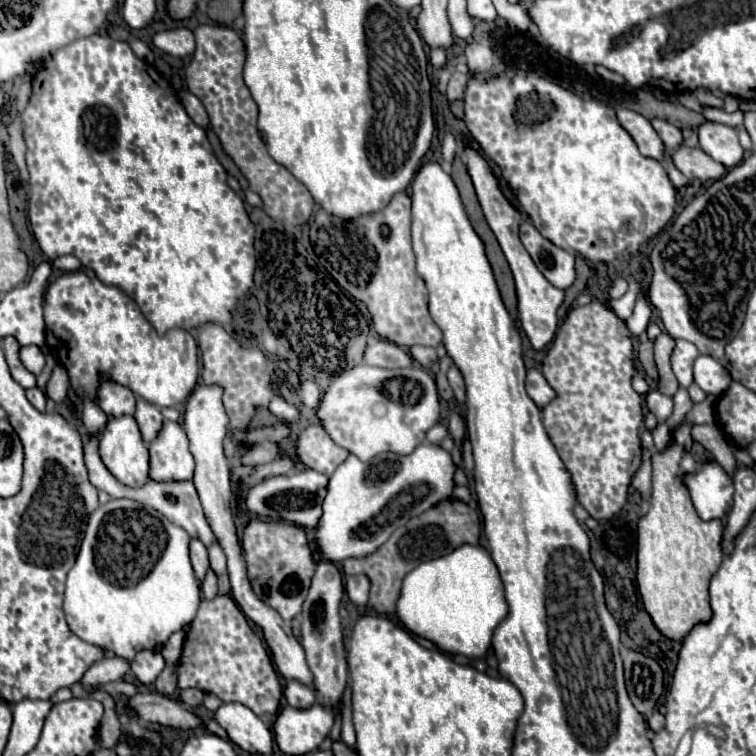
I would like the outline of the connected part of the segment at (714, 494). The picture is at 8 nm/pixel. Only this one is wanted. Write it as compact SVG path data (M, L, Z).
M715 461L701 463L693 473L685 473L683 485L689 489L693 507L703 521L725 519L733 505L733 479Z

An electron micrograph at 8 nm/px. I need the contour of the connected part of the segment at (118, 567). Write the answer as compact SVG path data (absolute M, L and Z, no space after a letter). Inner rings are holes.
M111 499L97 507L87 523L77 561L67 575L65 619L69 629L83 641L113 651L131 661L141 649L159 649L171 633L181 631L195 619L201 589L189 561L189 533L163 517L159 511L131 499Z

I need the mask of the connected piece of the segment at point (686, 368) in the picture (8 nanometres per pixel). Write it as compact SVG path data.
M677 339L677 347L671 353L671 365L677 381L683 387L689 387L693 383L693 361L699 355L697 347L691 345L689 341Z

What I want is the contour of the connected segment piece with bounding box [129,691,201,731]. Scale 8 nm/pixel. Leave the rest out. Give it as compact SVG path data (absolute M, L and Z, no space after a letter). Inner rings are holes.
M143 691L129 699L139 719L145 723L159 723L173 729L195 729L201 725L201 717L179 705L179 701L155 691Z

